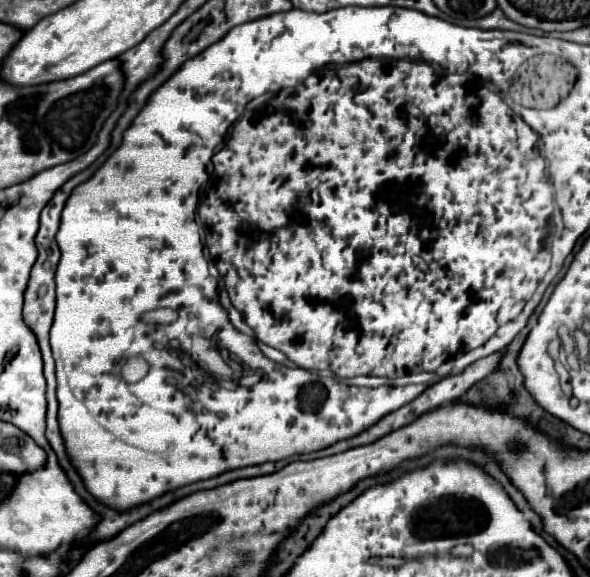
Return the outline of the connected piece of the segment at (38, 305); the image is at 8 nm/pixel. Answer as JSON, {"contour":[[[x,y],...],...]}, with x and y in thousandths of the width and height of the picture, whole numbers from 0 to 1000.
{"contour":[[[222,168],[222,179],[219,179],[219,189],[208,196],[208,203],[202,206],[202,213],[198,213],[198,220],[195,220],[195,227],[192,227],[192,234],[188,234],[188,255],[154,286],[154,289],[147,289],[144,296],[137,296],[134,303],[127,303],[127,307],[120,307],[97,334],[93,334],[93,341],[80,352],[80,359],[73,362],[73,369],[69,369],[69,393],[66,393],[66,404],[63,404],[63,425],[66,425],[66,445],[63,445],[63,452],[59,452],[59,459],[56,459],[56,470],[53,470],[53,484],[49,484],[49,497],[46,497],[46,504],[42,504],[42,529],[39,529],[39,553],[42,553],[42,560],[53,567],[53,574],[63,581],[63,591],[66,591],[66,601],[69,601],[69,615],[73,615],[73,629],[76,629],[76,657],[80,657],[80,761],[83,761],[83,768],[86,768],[86,775],[93,778],[93,785],[97,789],[114,789],[114,782],[110,782],[110,764],[107,764],[107,754],[103,754],[103,747],[100,747],[100,733],[97,733],[97,692],[93,692],[93,643],[90,643],[90,619],[86,619],[86,605],[83,605],[83,567],[86,567],[86,556],[90,556],[90,536],[93,536],[93,487],[90,487],[90,480],[93,480],[93,466],[97,466],[97,456],[100,456],[100,428],[97,428],[97,418],[93,418],[93,404],[97,404],[97,397],[100,397],[100,380],[103,380],[103,366],[107,366],[107,355],[110,355],[110,348],[114,348],[114,341],[120,338],[120,331],[134,321],[134,317],[141,317],[141,314],[147,314],[178,279],[181,279],[181,272],[205,251],[205,244],[208,244],[208,231],[215,227],[215,220],[222,217],[222,210],[232,203],[232,196],[236,196],[236,179]]]}

